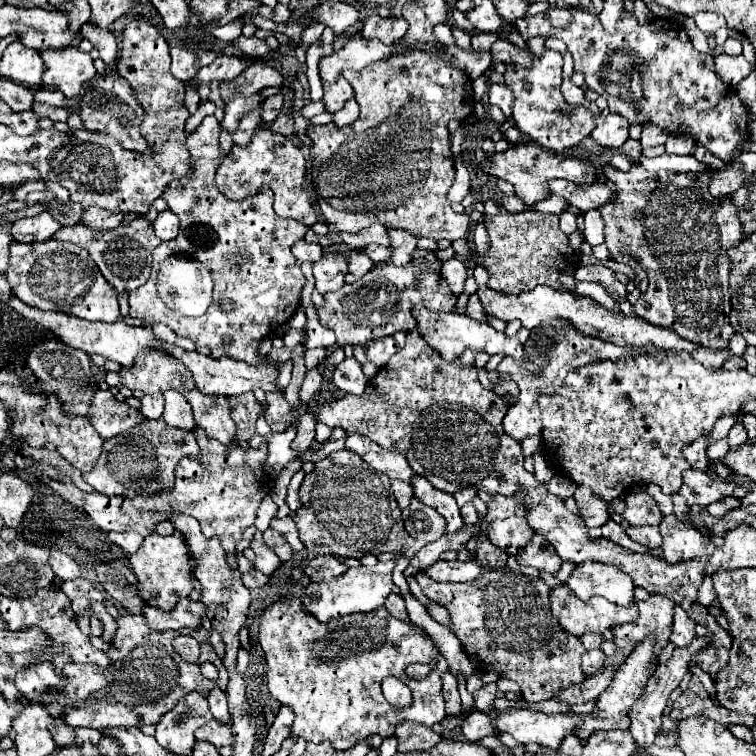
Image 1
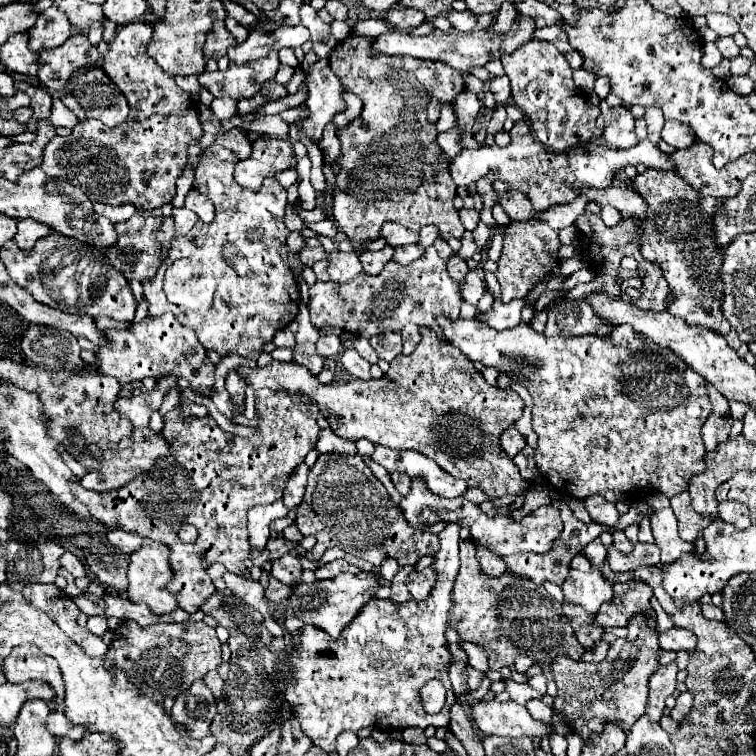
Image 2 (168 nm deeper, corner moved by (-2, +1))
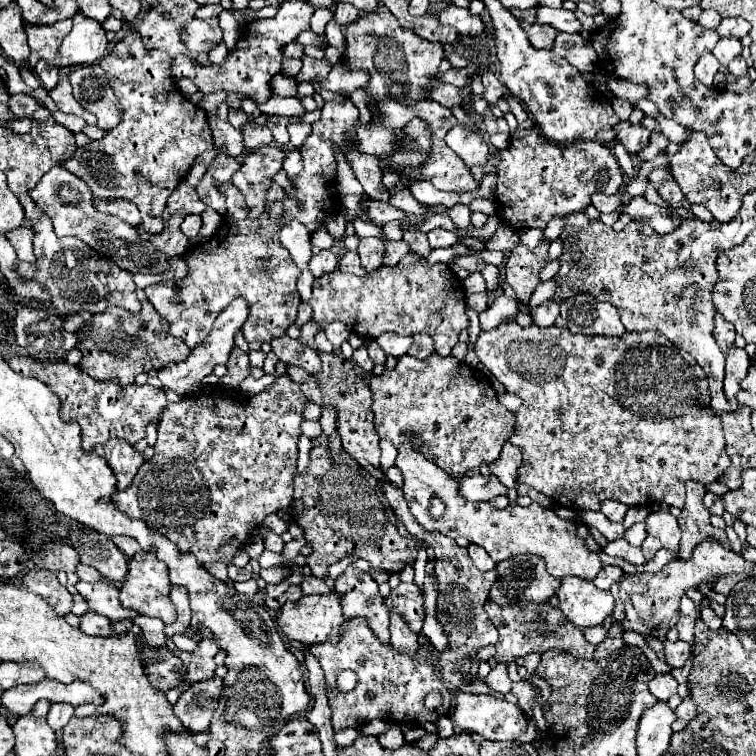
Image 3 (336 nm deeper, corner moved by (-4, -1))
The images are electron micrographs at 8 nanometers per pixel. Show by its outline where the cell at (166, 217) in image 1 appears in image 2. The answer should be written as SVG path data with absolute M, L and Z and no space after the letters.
M181 207L181 209L173 209L173 215L171 215L173 219L175 219L175 235L185 235L185 233L189 233L189 229L197 223L197 215L193 213L193 211L189 211L189 209L185 209L185 207Z

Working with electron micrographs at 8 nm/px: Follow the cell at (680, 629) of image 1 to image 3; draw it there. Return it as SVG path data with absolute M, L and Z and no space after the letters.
M665 641L665 663L669 667L683 667L687 657L691 653L691 645L687 645L685 641Z

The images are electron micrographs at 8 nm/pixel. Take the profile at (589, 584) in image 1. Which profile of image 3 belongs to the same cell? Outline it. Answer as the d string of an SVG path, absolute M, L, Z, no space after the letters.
M579 577L561 579L561 587L555 595L559 599L561 613L579 629L601 625L615 607L609 591L601 591L591 581Z

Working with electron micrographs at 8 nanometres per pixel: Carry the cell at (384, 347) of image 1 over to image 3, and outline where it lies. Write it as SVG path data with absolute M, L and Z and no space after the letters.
M383 333L383 335L377 337L377 343L387 355L401 357L401 355L407 355L407 351L409 351L409 347L413 343L413 337L403 337L403 335L395 335L395 333Z

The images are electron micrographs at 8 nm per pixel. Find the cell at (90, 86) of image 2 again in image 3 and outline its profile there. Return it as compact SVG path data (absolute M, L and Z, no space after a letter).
M99 65L75 67L69 81L73 85L73 97L97 117L97 127L109 131L119 123L121 111L117 107L117 97Z

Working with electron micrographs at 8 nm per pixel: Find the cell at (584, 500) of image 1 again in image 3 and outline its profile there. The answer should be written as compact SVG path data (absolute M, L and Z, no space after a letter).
M607 499L601 503L601 513L605 513L605 517L615 523L621 523L625 519L627 511L629 511L629 507L623 505L621 501L615 501L615 499Z

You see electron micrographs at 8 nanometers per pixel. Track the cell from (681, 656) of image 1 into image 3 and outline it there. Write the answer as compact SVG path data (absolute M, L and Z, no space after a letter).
M665 673L665 675L655 675L653 679L651 679L651 683L649 683L649 691L657 697L657 699L661 699L661 701L667 701L671 695L675 695L677 693L677 681L673 679L673 675L669 675L669 673Z

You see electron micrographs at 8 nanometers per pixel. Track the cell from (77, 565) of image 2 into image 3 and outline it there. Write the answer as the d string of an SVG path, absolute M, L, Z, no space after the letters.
M79 563L79 567L77 567L77 575L79 575L81 581L87 581L87 583L97 583L97 581L101 581L101 575L99 575L97 569L87 567L87 565L81 565L81 563Z

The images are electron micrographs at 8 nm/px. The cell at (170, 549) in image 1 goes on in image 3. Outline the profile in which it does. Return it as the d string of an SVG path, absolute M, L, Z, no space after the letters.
M139 551L135 557L131 557L127 577L121 583L121 605L125 609L137 611L139 615L157 617L165 625L169 625L175 621L175 607L169 599L169 587L171 587L171 581L169 581L167 565L159 561L153 551Z

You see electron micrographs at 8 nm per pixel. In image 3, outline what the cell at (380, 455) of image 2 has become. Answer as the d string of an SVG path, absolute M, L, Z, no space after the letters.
M473 475L473 477L459 477L457 479L461 489L461 497L469 501L491 501L497 495L505 495L507 487L495 475Z

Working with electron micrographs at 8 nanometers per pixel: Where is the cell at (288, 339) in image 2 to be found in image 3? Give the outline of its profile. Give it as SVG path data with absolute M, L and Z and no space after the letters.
M287 335L271 341L271 349L277 355L279 361L283 361L285 365L297 365L301 369L305 369L307 373L317 373L317 369L321 367L319 357L315 355L315 351L307 345L303 345L301 341L295 341Z

